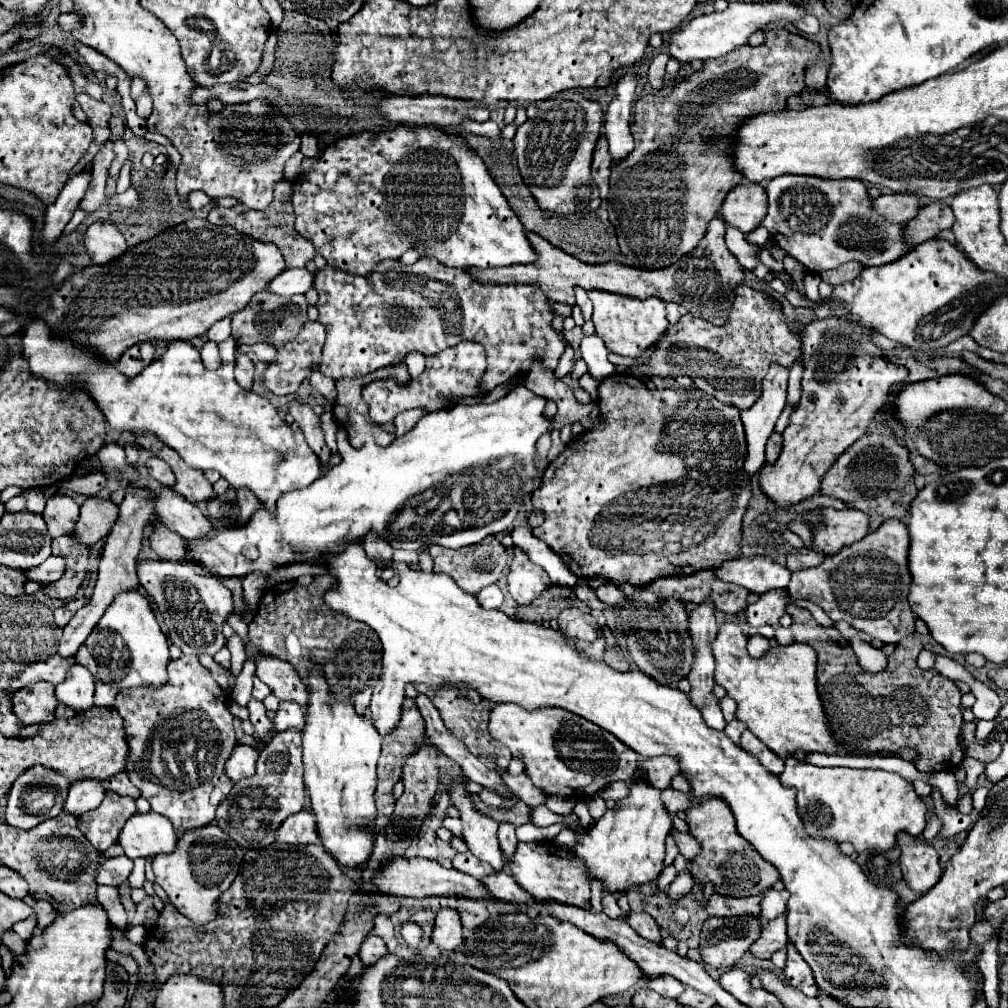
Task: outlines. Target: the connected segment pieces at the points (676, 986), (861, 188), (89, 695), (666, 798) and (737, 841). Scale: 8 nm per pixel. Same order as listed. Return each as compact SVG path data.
M667 974L647 980L645 986L651 988L651 990L655 990L655 992L659 992L661 996L667 996L667 998L679 998L683 994L683 990L685 990L683 982L679 982L673 976L667 976Z
M783 174L767 184L767 200L769 210L763 220L763 226L769 230L773 240L795 260L799 260L809 272L823 272L841 266L849 260L865 262L865 266L881 266L893 262L903 256L911 246L903 246L901 224L889 224L879 218L871 210L871 198L867 196L867 188L859 180L827 180L815 176L799 176L799 174Z
M77 664L75 670L71 670L71 674L67 674L65 682L57 684L57 688L55 688L57 700L61 704L73 708L75 712L93 708L93 694L95 694L95 678L81 664Z
M665 788L663 790L663 802L669 808L671 814L679 812L679 810L687 810L691 804L695 804L695 798L691 794L683 794L675 788Z
M713 796L691 806L687 810L687 824L691 836L695 836L703 846L699 858L691 860L689 864L689 870L697 882L711 882L715 886L715 892L741 898L761 894L779 880L779 870L771 862L765 862L765 858L737 832L735 816L731 814L731 808L727 806L727 802L723 802L723 798Z

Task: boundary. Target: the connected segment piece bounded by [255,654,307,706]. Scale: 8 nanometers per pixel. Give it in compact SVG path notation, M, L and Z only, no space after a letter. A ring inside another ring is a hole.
M257 654L255 662L257 662L255 674L259 676L261 682L265 682L273 690L273 694L279 700L291 698L293 702L299 702L301 706L303 702L307 702L307 686L289 662L275 658L271 654Z

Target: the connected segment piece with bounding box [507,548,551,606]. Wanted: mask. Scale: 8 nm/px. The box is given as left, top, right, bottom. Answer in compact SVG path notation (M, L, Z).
M515 548L513 566L507 582L509 582L509 594L519 606L535 602L541 596L541 592L551 586L547 572L541 566L531 564L531 560L527 560L527 556L519 548Z

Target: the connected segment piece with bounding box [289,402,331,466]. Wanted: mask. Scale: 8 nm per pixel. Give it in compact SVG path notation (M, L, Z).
M297 402L289 404L289 414L299 424L301 432L307 438L307 444L311 446L311 450L319 456L319 460L325 466L329 466L331 452L329 452L329 448L325 444L325 436L323 436L323 430L321 430L321 418L313 412L313 408L309 404L297 404Z

